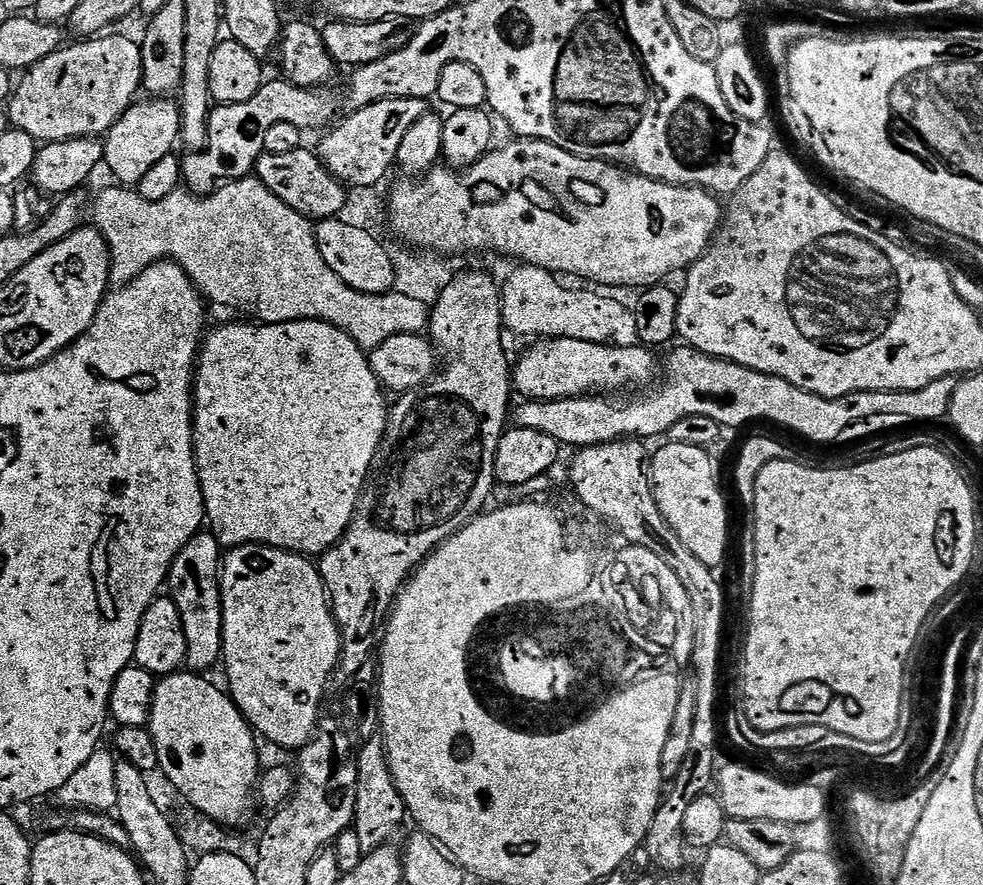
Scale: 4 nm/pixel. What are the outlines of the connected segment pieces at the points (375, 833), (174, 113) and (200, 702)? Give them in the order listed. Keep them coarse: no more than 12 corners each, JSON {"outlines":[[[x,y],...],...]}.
{"outlines":[[[380,738],[354,763],[352,828],[364,853],[385,847],[406,821]],[[140,98],[103,137],[117,185],[139,186],[180,139],[180,106]],[[157,679],[159,771],[191,807],[244,828],[257,733],[223,687]]]}

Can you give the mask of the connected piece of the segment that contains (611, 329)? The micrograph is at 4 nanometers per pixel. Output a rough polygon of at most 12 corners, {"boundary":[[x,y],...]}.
{"boundary":[[516,266],[501,287],[505,329],[634,348],[625,301]]}

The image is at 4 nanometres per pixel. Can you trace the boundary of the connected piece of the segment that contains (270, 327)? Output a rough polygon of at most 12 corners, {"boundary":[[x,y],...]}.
{"boundary":[[321,320],[202,341],[192,433],[221,549],[319,558],[388,429]]}

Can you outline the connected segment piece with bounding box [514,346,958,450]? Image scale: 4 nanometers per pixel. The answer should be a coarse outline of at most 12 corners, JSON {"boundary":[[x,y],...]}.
{"boundary":[[671,349],[664,385],[528,400],[515,427],[579,450],[702,414],[773,420],[816,444],[943,421],[958,383],[827,400]]}

